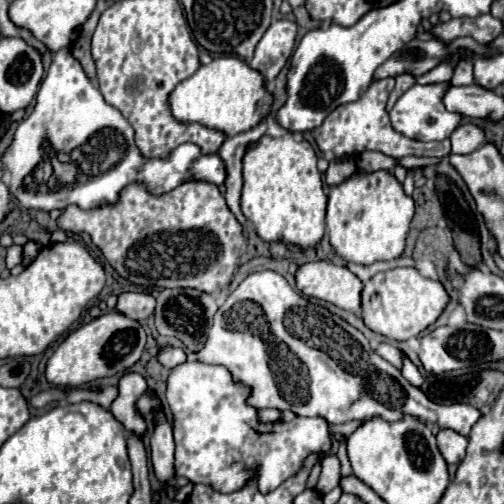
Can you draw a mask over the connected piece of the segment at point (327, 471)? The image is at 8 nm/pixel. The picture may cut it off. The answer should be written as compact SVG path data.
M326 454L322 458L322 474L320 474L320 480L318 480L316 490L320 494L326 494L326 492L330 492L332 488L338 486L338 480L340 480L340 464L338 464L338 458L334 454Z

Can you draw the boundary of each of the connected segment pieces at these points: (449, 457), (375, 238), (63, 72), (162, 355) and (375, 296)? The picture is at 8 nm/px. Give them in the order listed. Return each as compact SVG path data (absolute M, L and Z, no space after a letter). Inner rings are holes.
M442 428L436 434L436 440L438 440L438 448L440 448L446 464L458 464L464 458L466 444L468 444L466 436L462 436L450 428Z
M356 170L342 184L328 188L326 232L334 250L348 262L372 264L376 260L394 260L404 252L404 240L414 216L414 200L404 192L394 172Z
M68 48L54 54L32 114L20 122L14 142L4 152L4 166L12 176L8 186L12 196L16 196L24 208L46 212L66 208L68 204L94 208L102 200L116 202L120 188L132 180L140 180L150 192L160 194L190 178L222 184L226 176L220 156L202 156L196 144L178 146L168 160L144 160L134 144L134 132L128 120L106 104L100 90L84 76L80 62L72 58ZM58 106L62 110L42 110ZM48 144L50 148L46 148ZM44 150L48 150L46 156ZM56 154L68 154L70 160L62 164L56 160Z
M166 344L166 346L160 348L160 352L158 352L156 358L158 358L158 362L164 364L166 368L174 368L176 364L182 364L182 362L184 362L186 354L184 354L182 348L176 348L176 346L172 346L172 344Z
M394 268L394 270L374 274L364 284L364 288L362 288L362 320L370 330L374 330L390 340L408 340L410 336L418 336L426 326L430 326L440 316L446 302L448 302L448 294L444 292L444 288L438 280L420 276L416 268Z

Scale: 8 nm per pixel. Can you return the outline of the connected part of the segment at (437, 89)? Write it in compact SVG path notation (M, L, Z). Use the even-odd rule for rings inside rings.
M450 82L426 84L426 86L414 84L394 104L394 108L390 112L392 128L414 140L444 140L444 138L448 138L462 122L462 116L458 112L448 112L444 106L444 96L450 86L452 86Z

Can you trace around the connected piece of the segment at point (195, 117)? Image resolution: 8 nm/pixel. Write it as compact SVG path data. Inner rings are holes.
M218 56L210 64L200 66L196 74L182 80L172 96L172 114L182 122L200 122L208 128L236 136L248 132L268 116L274 104L274 96L264 86L264 74L250 68L250 64L238 56Z

